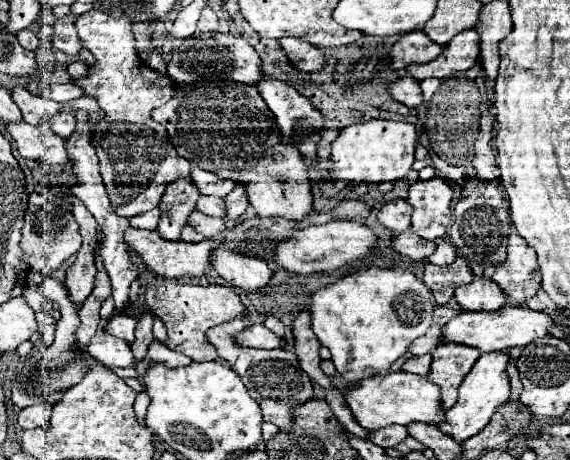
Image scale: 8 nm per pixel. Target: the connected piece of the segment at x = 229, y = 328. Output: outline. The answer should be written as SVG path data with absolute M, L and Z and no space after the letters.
M245 317L231 319L227 323L221 323L221 325L207 329L207 341L217 349L219 357L225 359L229 363L229 367L241 377L249 395L259 403L259 407L263 411L263 419L269 423L275 423L281 431L289 431L291 423L293 423L291 411L297 405L301 405L313 397L311 379L299 367L299 361L297 361L293 351L285 351L285 349L271 349L271 351L241 349L233 341L233 333L239 333L241 329L245 329Z

